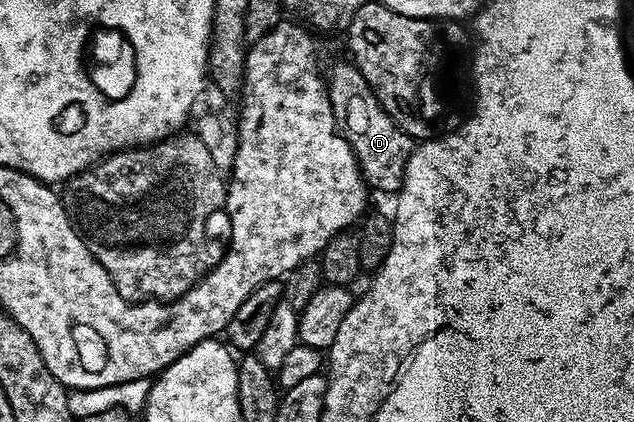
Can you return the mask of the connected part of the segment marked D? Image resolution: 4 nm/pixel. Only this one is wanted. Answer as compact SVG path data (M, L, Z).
M352 62L346 64L334 64L330 68L330 76L325 77L326 91L330 93L330 105L334 120L338 124L338 130L343 138L348 141L354 156L358 159L358 168L362 172L362 178L371 189L379 188L382 192L397 193L402 183L402 171L406 168L406 160L412 151L412 138L399 126L392 117L382 108L382 103L376 98L376 94L368 86L364 74Z

